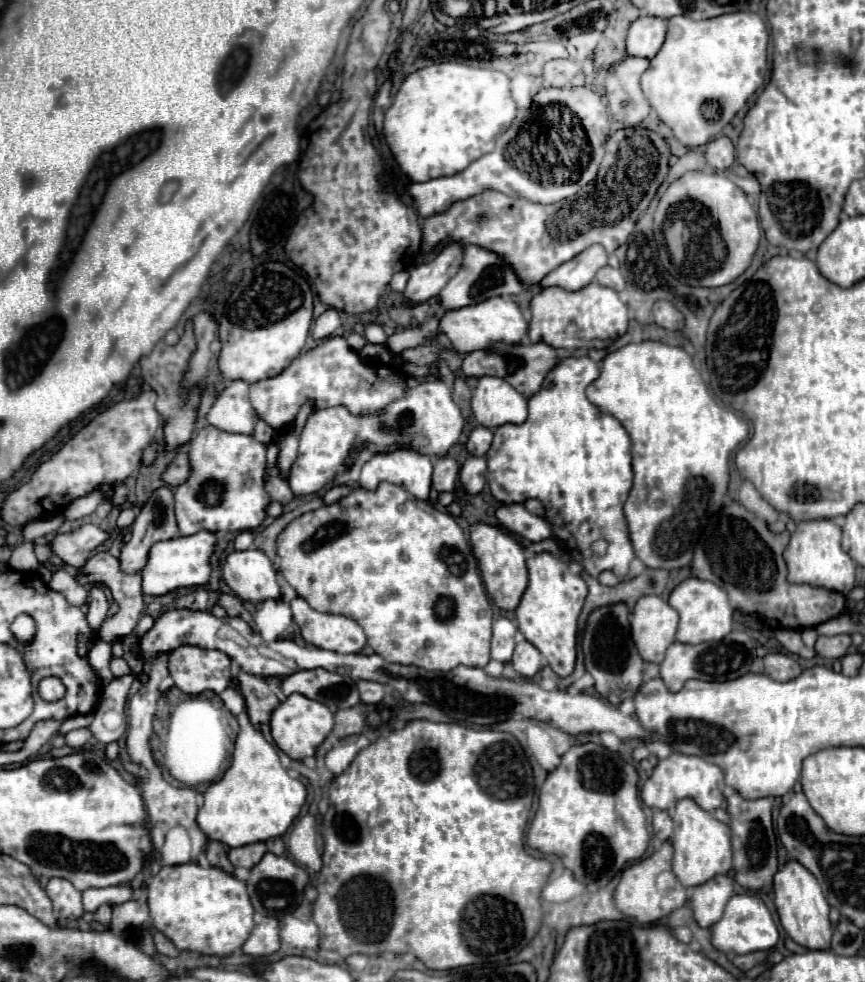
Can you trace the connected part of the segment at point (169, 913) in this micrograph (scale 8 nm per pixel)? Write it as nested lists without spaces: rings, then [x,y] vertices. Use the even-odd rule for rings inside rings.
[[[184,864],[162,868],[160,874],[148,882],[148,908],[152,926],[170,938],[178,950],[206,956],[230,956],[242,948],[246,936],[254,928],[254,908],[246,884],[212,866],[202,868],[200,864]],[[172,902],[176,902],[178,910],[172,910]]]

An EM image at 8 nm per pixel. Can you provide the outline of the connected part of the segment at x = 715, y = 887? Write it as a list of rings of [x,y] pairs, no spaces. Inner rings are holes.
[[[716,876],[706,884],[694,888],[690,898],[690,906],[694,912],[694,920],[702,928],[710,928],[722,918],[724,906],[732,896],[732,878],[730,876]]]

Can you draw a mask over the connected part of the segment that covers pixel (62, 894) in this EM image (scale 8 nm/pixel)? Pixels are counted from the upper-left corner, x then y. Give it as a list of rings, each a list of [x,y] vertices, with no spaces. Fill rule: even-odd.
[[[50,878],[46,882],[46,894],[52,900],[54,912],[58,918],[64,920],[78,920],[84,910],[82,910],[82,900],[80,900],[80,892],[62,878]]]

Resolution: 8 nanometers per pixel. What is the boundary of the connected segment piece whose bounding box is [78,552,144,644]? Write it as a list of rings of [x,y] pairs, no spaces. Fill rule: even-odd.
[[[98,552],[94,558],[90,558],[86,562],[86,568],[80,572],[78,580],[82,584],[86,584],[86,582],[88,584],[92,584],[92,582],[106,584],[112,590],[114,602],[118,604],[118,612],[112,618],[108,618],[106,622],[102,622],[102,626],[100,626],[100,640],[102,642],[116,644],[120,638],[128,636],[136,628],[136,624],[138,624],[138,620],[140,620],[140,616],[144,612],[144,602],[142,602],[142,576],[138,572],[126,574],[126,572],[122,572],[122,566],[120,566],[120,560],[118,558],[114,558],[110,552]]]

